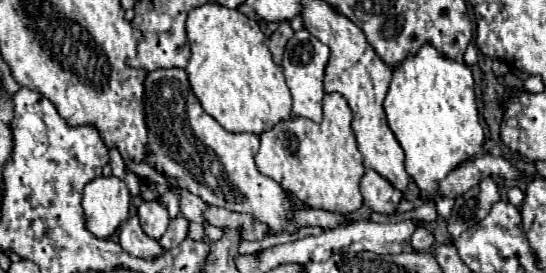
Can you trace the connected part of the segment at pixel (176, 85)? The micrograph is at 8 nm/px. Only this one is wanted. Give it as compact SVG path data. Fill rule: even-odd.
M168 68L168 70L154 70L148 72L148 78L144 82L146 88L146 96L144 96L144 106L146 106L146 120L148 120L148 134L150 134L150 148L152 154L148 158L148 162L152 166L156 166L156 170L160 170L166 180L178 188L186 188L192 194L200 196L206 204L212 206L222 206L230 212L242 212L242 214L250 214L256 222L264 222L270 230L270 236L278 236L278 234L294 234L300 228L306 226L318 226L322 230L334 230L340 226L348 224L348 218L336 212L328 212L322 208L294 208L294 200L284 192L284 188L262 176L254 164L254 156L258 152L258 136L254 134L230 134L226 132L210 114L204 112L204 108L200 106L198 98L194 96L190 82L188 82L188 74L182 68Z

